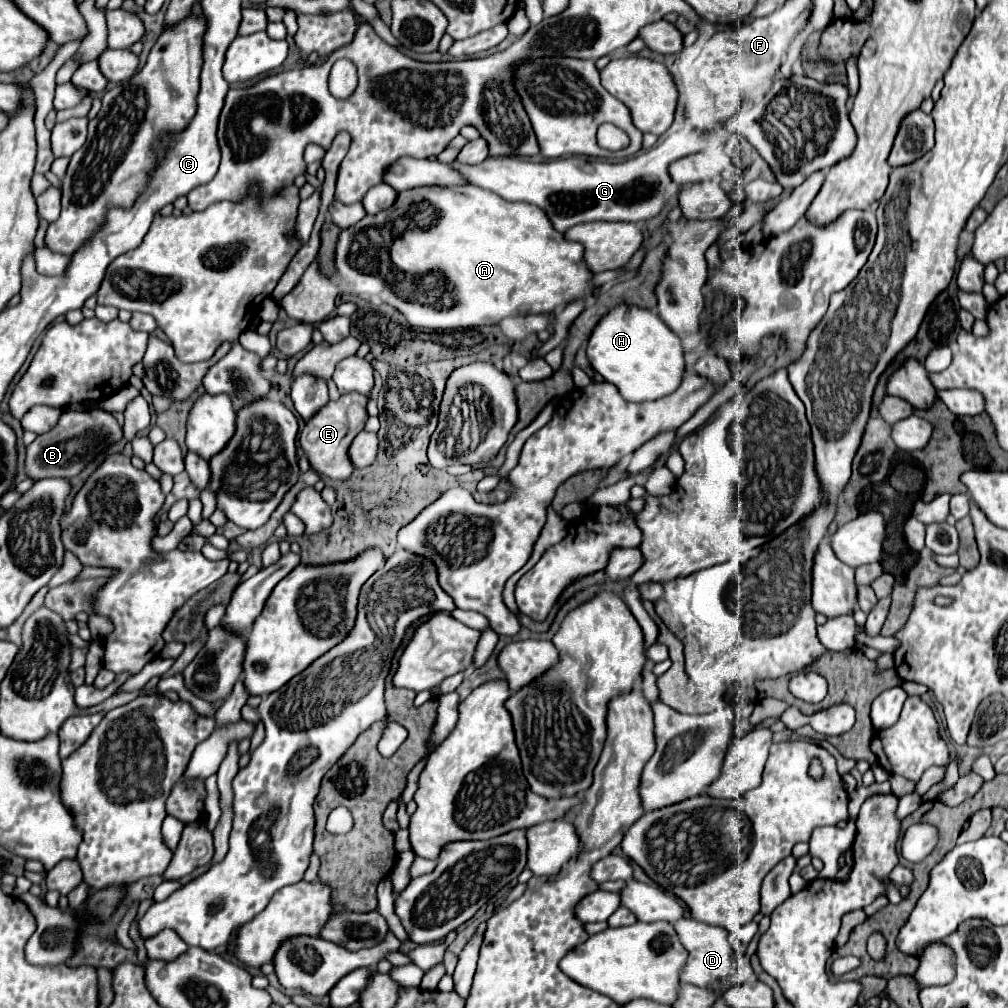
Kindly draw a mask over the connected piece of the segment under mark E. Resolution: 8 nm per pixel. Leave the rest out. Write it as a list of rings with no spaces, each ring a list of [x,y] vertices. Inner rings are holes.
[[[356,392],[342,394],[338,400],[328,402],[322,410],[316,412],[314,418],[310,418],[306,422],[304,430],[300,432],[300,446],[302,446],[302,450],[306,450],[312,470],[318,472],[320,476],[326,476],[330,480],[348,480],[352,476],[352,472],[356,470],[348,456],[348,448],[350,448],[354,436],[358,432],[362,432],[364,422],[368,418],[366,400],[368,400],[366,396],[358,396]]]

